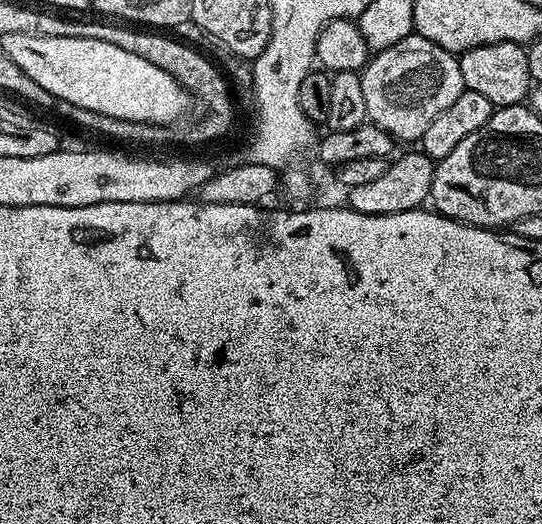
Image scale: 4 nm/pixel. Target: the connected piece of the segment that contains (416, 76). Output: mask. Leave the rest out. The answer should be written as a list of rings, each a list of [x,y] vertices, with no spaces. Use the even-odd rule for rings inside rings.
[[[411,34],[400,38],[396,46],[373,53],[360,75],[364,86],[364,106],[369,123],[383,128],[395,141],[421,141],[432,118],[448,110],[463,92],[458,56],[428,42],[428,38]]]

